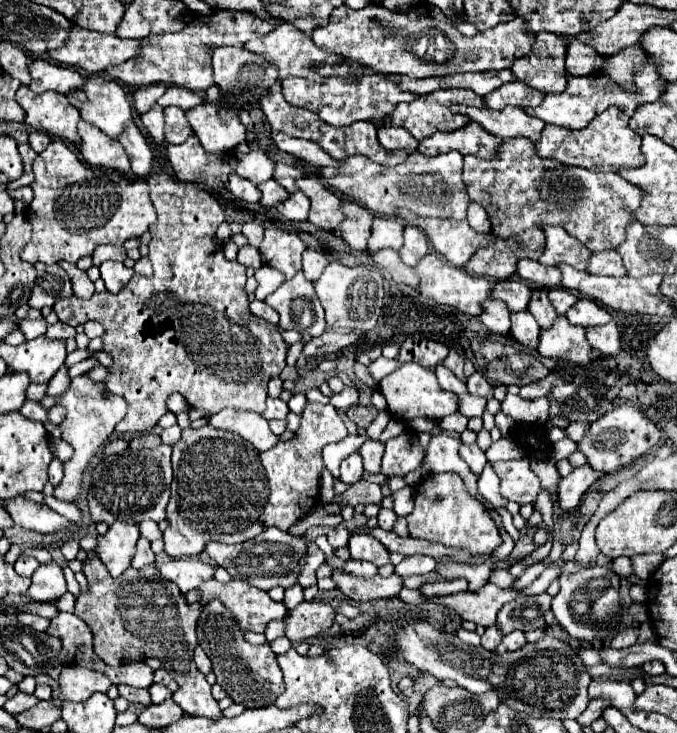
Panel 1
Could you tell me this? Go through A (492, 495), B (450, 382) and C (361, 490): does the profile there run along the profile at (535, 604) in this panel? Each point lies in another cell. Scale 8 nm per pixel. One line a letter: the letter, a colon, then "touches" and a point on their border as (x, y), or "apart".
A: apart
B: apart
C: apart

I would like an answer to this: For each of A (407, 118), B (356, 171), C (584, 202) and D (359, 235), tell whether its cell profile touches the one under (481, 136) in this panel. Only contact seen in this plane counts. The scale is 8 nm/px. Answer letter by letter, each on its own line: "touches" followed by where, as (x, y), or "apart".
A: touches (446, 131)
B: touches (440, 153)
C: touches (485, 158)
D: apart

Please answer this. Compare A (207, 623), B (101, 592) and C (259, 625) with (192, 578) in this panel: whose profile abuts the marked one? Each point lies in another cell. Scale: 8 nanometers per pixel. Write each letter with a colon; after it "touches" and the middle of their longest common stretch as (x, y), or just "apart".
A: apart
B: touches (170, 580)
C: touches (204, 582)

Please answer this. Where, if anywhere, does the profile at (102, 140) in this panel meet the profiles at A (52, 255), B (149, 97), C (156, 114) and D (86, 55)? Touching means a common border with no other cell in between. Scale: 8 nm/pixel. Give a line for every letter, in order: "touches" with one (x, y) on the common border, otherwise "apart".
A: touches (103, 167)
B: apart
C: apart
D: apart

